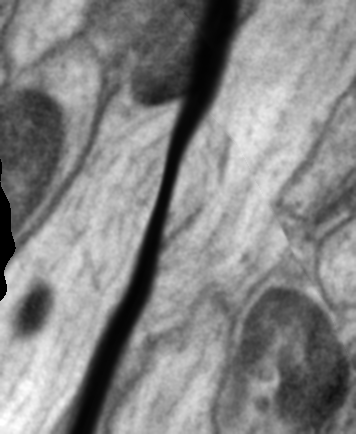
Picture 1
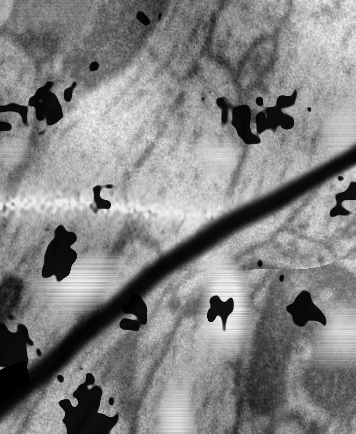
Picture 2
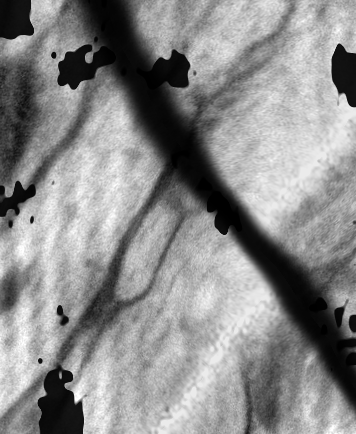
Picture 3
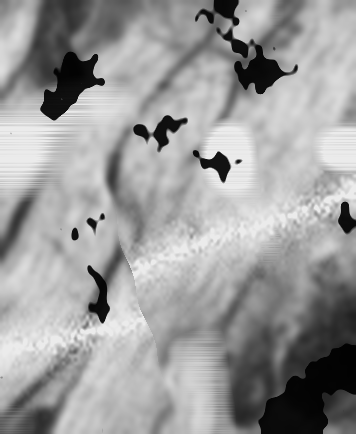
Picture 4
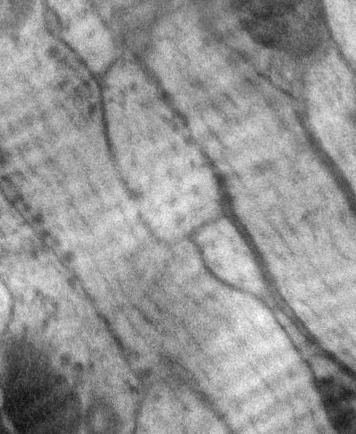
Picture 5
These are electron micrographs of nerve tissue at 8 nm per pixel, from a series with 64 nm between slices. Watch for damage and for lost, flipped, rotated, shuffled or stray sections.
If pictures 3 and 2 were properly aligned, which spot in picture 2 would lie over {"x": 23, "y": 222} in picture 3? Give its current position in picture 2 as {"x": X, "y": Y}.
{"x": 14, "y": 237}

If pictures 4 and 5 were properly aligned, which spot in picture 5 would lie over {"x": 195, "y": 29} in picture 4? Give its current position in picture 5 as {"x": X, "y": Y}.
{"x": 134, "y": 30}

